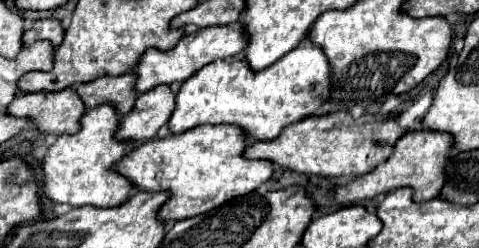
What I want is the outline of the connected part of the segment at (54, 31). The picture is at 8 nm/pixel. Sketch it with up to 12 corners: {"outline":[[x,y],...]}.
{"outline":[[42,19],[24,31],[24,43],[48,39],[58,47],[64,39],[58,19]]}

